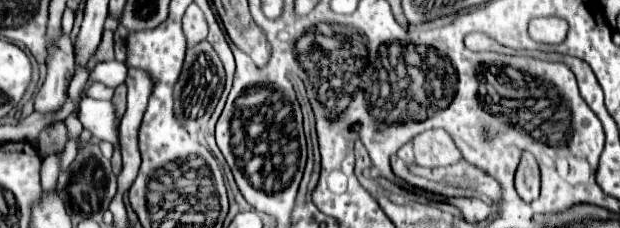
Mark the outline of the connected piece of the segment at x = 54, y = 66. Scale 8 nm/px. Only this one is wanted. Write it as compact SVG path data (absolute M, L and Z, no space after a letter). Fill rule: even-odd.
M62 35L60 41L48 49L48 75L44 85L34 97L36 113L54 113L66 103L68 85L74 75L74 45L68 35Z

